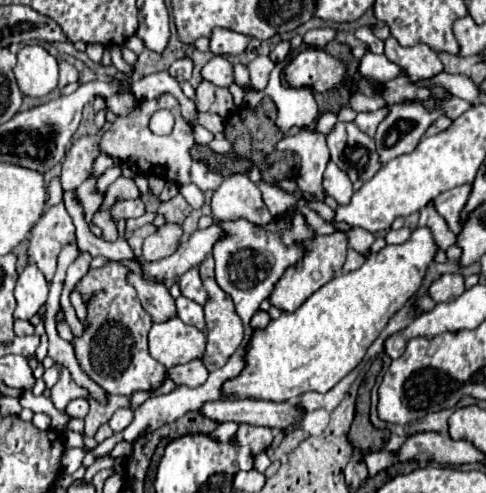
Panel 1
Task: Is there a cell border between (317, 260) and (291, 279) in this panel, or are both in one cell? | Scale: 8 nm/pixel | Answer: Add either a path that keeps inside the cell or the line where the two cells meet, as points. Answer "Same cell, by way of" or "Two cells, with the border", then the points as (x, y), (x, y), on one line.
Same cell, by way of (304, 273)

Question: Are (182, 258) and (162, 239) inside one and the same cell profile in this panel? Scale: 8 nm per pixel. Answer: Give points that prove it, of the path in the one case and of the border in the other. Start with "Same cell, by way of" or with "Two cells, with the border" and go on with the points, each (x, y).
Two cells, with the border (142, 263), (157, 262), (162, 258), (166, 258), (166, 256), (171, 256), (171, 253), (174, 253), (178, 249), (178, 246), (181, 244), (182, 240)

